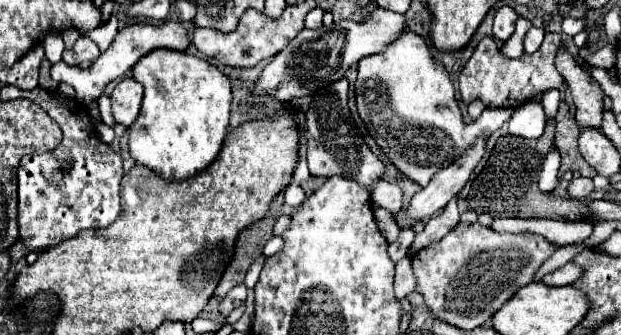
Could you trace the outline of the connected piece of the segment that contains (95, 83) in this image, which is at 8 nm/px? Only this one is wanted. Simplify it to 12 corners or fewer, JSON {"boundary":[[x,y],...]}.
{"boundary":[[134,24],[90,68],[52,64],[88,104],[156,48],[186,50],[186,26]]}

